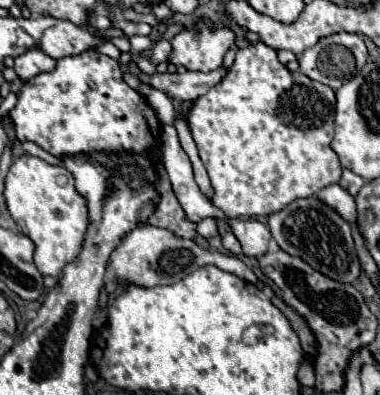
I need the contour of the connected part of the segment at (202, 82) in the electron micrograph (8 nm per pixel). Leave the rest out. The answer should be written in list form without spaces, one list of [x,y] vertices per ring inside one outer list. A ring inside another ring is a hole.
[[[131,62],[125,68],[131,76],[135,76],[137,80],[143,80],[151,86],[155,86],[157,90],[165,92],[171,98],[177,100],[197,100],[201,94],[207,94],[209,88],[217,86],[221,82],[221,78],[227,74],[227,68],[219,68],[215,72],[185,72],[185,74],[155,74],[155,76],[147,76],[143,74],[135,62]]]

